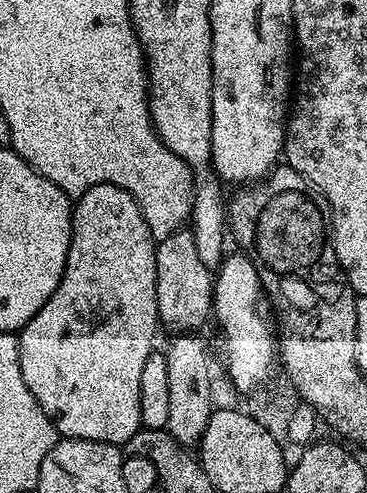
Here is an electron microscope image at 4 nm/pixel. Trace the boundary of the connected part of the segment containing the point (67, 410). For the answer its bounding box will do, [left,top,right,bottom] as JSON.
[18,185,160,446]

